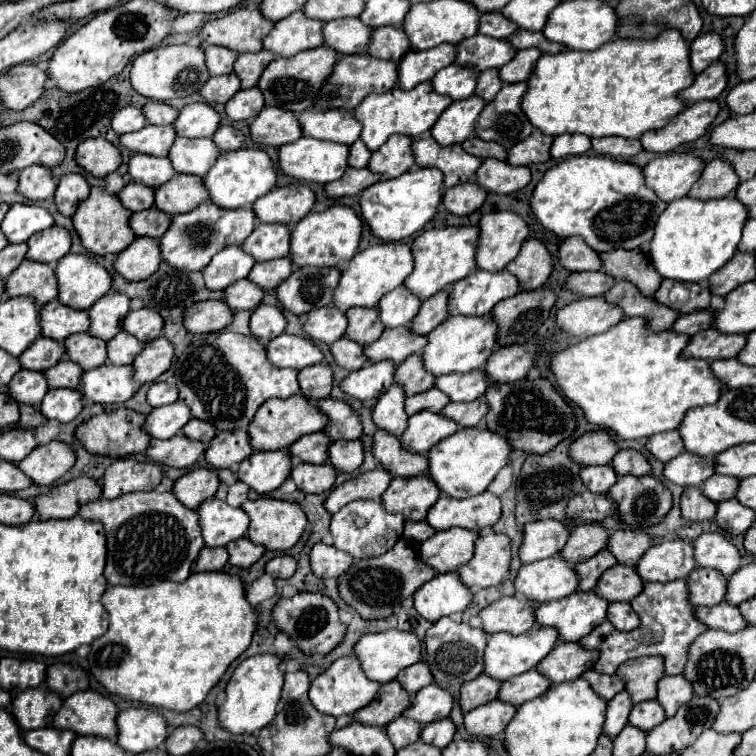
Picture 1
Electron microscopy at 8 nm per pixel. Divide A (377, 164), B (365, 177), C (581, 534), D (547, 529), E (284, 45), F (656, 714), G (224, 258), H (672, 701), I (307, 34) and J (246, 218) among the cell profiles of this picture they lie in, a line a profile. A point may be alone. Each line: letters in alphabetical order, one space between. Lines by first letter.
A
B
C
D
E I
F
G
H
J

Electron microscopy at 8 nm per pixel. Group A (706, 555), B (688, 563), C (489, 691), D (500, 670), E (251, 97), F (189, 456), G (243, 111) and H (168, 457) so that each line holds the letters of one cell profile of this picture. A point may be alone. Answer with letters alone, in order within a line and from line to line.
A
B
C
D
E G
F H

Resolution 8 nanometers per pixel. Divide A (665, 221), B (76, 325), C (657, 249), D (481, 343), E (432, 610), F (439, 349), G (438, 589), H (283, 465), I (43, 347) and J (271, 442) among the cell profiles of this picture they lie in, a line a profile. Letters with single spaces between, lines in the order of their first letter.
A C
B
D F
E G
H
I
J

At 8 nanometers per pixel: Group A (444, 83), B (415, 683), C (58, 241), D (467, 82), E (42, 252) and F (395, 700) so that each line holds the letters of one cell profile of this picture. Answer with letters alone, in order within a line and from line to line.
A D
B
C E
F

